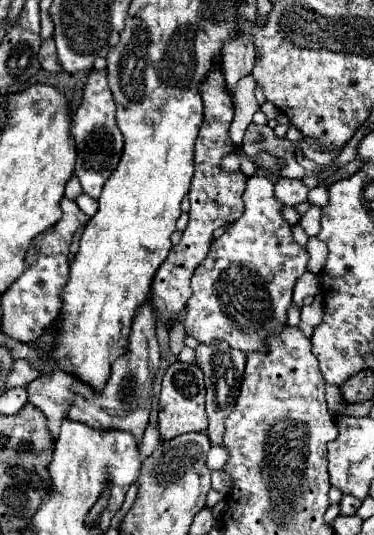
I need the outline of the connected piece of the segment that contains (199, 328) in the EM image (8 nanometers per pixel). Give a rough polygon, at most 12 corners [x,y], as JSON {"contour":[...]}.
{"contour":[[267,176],[191,276],[185,334],[263,352],[309,254]]}

